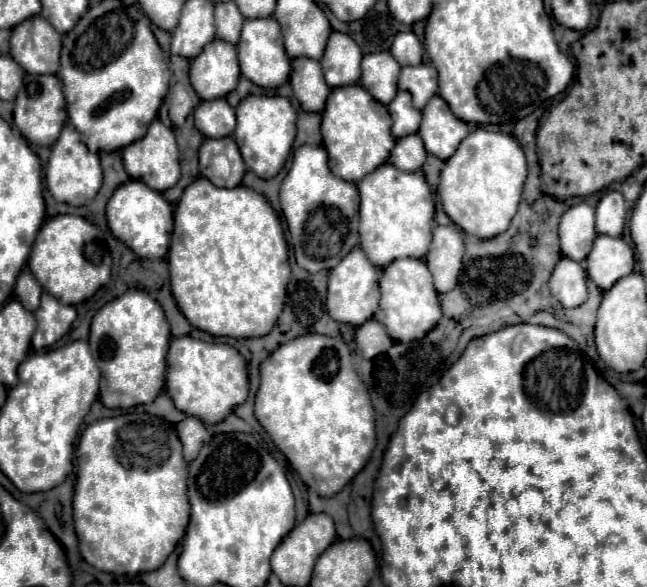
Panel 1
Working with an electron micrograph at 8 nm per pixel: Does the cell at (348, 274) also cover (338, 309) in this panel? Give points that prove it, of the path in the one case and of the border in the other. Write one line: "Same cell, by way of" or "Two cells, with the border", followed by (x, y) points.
Same cell, by way of (344, 293)

